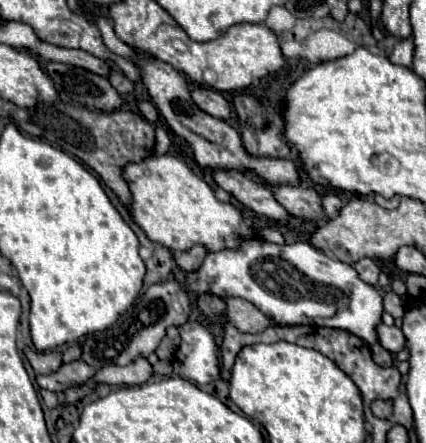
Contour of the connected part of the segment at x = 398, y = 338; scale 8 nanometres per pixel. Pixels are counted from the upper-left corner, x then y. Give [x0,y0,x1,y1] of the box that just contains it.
[376,324,406,354]

